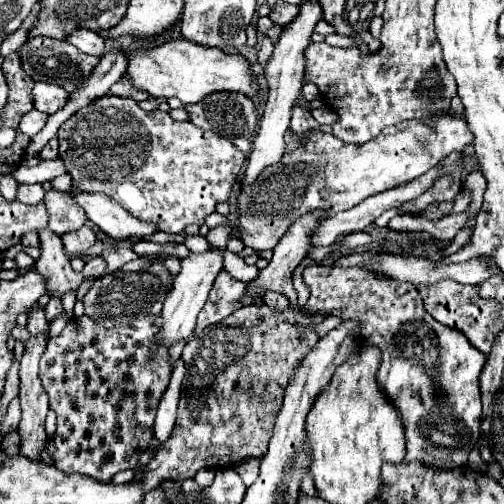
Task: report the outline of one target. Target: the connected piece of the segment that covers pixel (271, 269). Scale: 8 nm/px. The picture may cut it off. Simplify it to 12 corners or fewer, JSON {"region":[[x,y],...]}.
{"region":[[298,218],[280,238],[270,264],[248,282],[240,306],[268,290],[296,302],[292,272],[306,258],[308,230],[320,218]]}

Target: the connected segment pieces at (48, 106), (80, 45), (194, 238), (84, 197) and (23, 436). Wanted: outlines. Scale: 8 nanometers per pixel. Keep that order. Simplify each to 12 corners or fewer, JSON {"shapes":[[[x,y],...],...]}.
{"shapes":[[[36,84],[34,108],[54,114],[68,100],[60,86]],[[72,30],[66,40],[84,54],[102,54],[104,38],[94,30]],[[200,234],[187,236],[190,252],[206,252],[208,240]],[[74,192],[88,220],[112,238],[146,236],[152,224],[132,218],[100,192]],[[50,328],[30,336],[20,366],[20,454],[38,462],[46,446],[48,396],[38,362]]]}

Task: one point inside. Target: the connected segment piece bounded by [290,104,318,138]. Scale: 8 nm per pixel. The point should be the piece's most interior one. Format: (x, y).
(301, 118)

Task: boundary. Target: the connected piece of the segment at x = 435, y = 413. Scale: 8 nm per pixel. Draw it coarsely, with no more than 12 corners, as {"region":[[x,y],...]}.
{"region":[[304,270],[308,314],[360,320],[408,454],[464,466],[486,356],[416,286]]}

